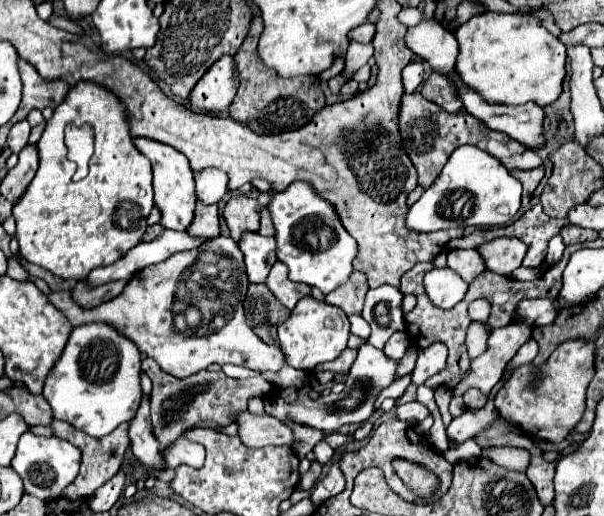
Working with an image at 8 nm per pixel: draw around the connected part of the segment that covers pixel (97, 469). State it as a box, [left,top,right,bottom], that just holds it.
[50,418,130,500]

